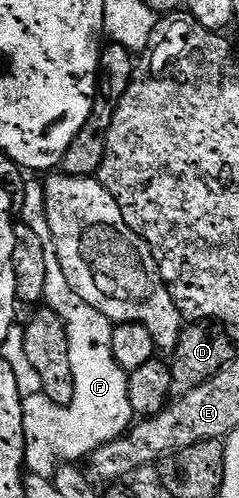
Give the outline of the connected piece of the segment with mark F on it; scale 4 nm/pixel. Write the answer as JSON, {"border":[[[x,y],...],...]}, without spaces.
{"border":[[[44,242],[44,261],[48,265],[48,278],[44,281],[44,303],[64,321],[68,333],[68,361],[72,361],[74,400],[69,407],[58,407],[48,398],[43,398],[42,411],[33,411],[30,405],[23,406],[25,437],[25,470],[53,480],[60,464],[77,464],[93,451],[119,439],[126,434],[135,418],[132,401],[128,401],[127,372],[112,353],[112,333],[115,324],[104,313],[92,309],[68,285],[68,277],[60,269],[53,243]]]}

